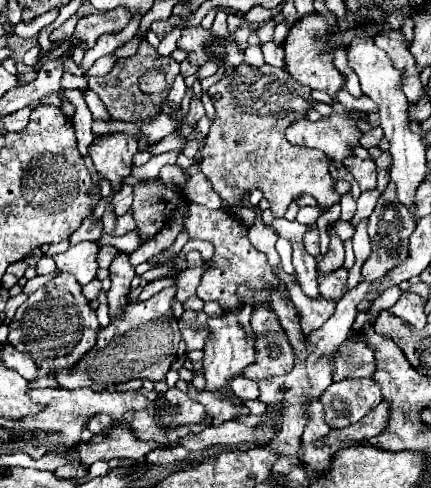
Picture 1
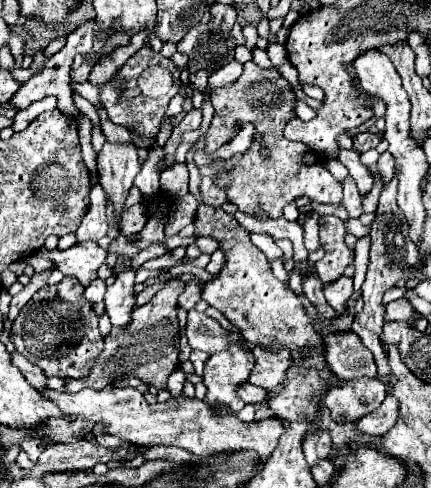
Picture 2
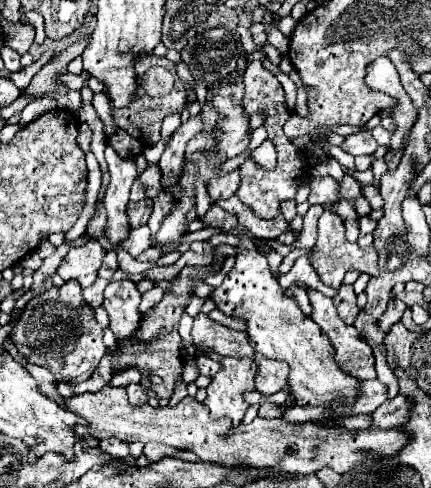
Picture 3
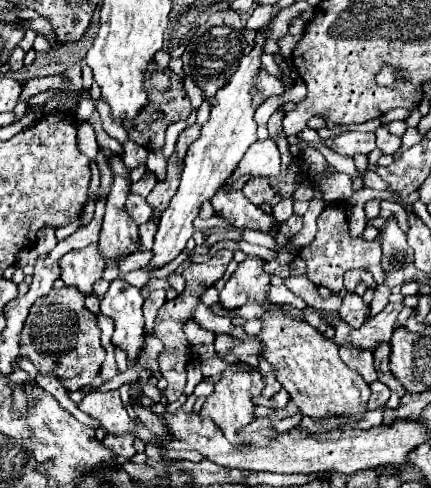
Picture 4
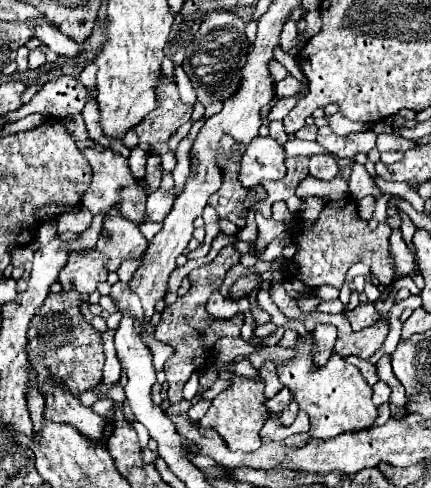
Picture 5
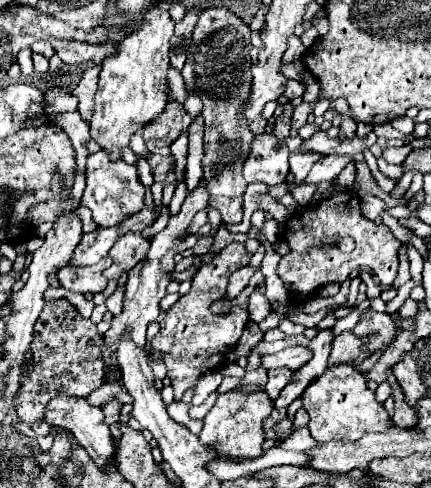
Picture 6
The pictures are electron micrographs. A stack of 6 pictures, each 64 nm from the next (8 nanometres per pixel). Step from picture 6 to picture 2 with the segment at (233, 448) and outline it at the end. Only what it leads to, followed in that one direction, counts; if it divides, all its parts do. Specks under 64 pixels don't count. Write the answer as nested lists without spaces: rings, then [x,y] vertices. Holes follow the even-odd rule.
[[[232,344],[232,348],[212,354],[204,364],[202,378],[208,388],[204,402],[206,404],[222,402],[232,410],[244,408],[244,402],[236,394],[236,386],[248,380],[252,368],[254,368],[254,356],[250,348],[240,350],[236,348],[236,344]]]

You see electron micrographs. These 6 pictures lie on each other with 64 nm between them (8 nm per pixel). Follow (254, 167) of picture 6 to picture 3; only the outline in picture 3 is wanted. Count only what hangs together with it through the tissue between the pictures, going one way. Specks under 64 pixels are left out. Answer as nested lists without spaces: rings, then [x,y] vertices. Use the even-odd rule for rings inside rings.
[[[264,140],[256,150],[250,152],[250,156],[256,160],[256,164],[260,164],[262,168],[274,168],[276,166],[276,148],[270,140]],[[234,170],[222,178],[212,178],[208,182],[208,196],[212,202],[218,202],[218,200],[226,200],[230,198],[236,188],[238,188],[238,182],[240,182],[240,172]]]

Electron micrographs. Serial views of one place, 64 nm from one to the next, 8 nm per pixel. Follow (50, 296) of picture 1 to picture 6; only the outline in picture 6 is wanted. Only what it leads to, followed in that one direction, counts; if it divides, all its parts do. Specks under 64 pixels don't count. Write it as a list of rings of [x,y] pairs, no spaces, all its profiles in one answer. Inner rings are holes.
[[[64,298],[46,302],[40,318],[34,324],[32,366],[34,372],[22,380],[22,386],[16,394],[18,416],[30,426],[32,422],[44,420],[46,404],[60,394],[68,396],[88,396],[92,390],[102,386],[104,378],[104,360],[100,356],[104,346],[104,336],[96,330],[94,322],[84,320],[78,310]]]

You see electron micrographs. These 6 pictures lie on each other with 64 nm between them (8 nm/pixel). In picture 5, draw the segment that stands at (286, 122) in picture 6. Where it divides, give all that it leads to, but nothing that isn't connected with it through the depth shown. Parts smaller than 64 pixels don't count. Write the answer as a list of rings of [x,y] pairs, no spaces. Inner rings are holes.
[[[272,120],[272,122],[270,122],[270,136],[272,136],[278,144],[286,144],[288,136],[286,136],[286,132],[284,132],[282,121]]]

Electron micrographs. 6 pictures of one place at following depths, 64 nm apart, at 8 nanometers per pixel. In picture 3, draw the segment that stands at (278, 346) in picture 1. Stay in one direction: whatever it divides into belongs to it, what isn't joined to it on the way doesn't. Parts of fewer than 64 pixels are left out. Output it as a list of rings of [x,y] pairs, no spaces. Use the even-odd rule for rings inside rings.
[[[260,354],[254,356],[254,362],[258,366],[256,372],[256,390],[262,394],[274,394],[282,388],[286,388],[288,380],[288,364],[278,362],[278,360],[268,360]]]

